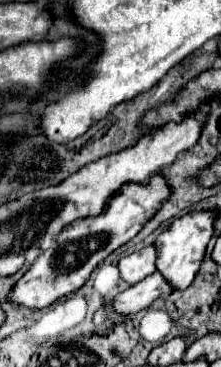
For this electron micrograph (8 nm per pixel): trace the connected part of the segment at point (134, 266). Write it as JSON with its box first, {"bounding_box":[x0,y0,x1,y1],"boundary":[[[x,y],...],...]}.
{"bounding_box":[117,245,157,285],"boundary":[[[151,245],[143,247],[137,253],[131,253],[131,255],[123,257],[123,259],[119,259],[117,269],[121,273],[121,279],[125,283],[129,283],[129,285],[133,281],[145,279],[147,275],[151,275],[155,271],[155,259],[157,259],[157,253],[155,253],[155,249]]]}

